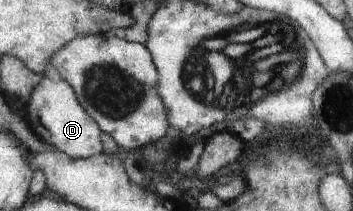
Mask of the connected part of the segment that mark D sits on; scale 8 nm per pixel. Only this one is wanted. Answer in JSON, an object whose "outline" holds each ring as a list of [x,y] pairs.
{"outline":[[[54,75],[43,77],[33,88],[29,106],[24,110],[33,133],[69,158],[87,159],[103,153],[100,129],[95,120],[85,113],[66,80]]]}

